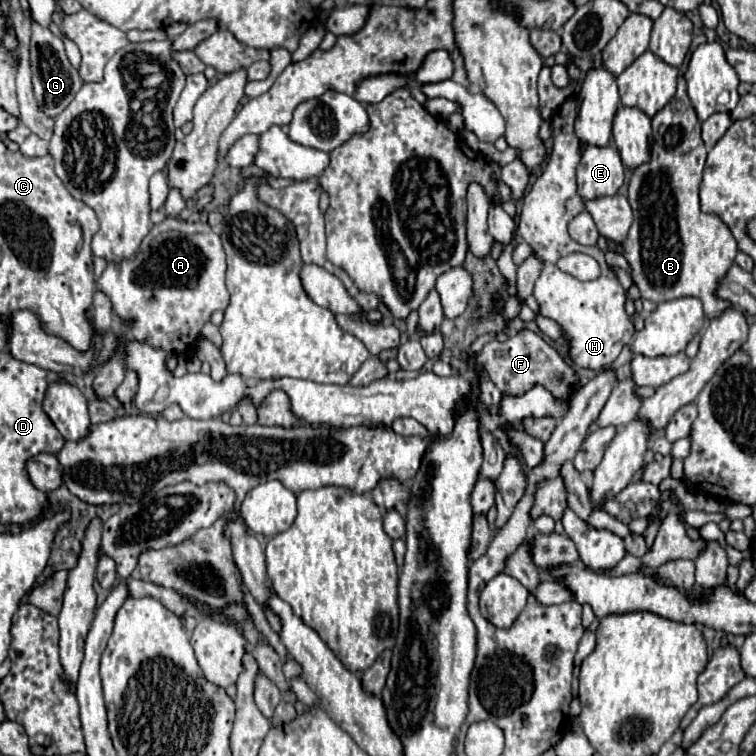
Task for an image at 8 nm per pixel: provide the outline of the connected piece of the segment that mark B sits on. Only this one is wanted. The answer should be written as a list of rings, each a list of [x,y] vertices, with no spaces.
[[[682,75],[678,77],[678,91],[672,97],[672,101],[652,119],[652,137],[654,143],[652,143],[650,163],[638,167],[632,173],[630,187],[628,187],[628,201],[634,211],[634,223],[622,249],[626,261],[630,263],[630,277],[634,285],[640,289],[640,295],[644,299],[662,303],[678,297],[698,297],[704,305],[704,315],[708,319],[716,319],[726,309],[732,307],[730,301],[716,297],[716,291],[722,279],[726,277],[726,273],[730,271],[730,267],[734,265],[738,247],[730,229],[716,215],[704,213],[702,217],[700,211],[698,185],[702,181],[702,169],[706,163],[706,147],[704,141],[700,139],[700,121],[686,93],[686,81]]]

